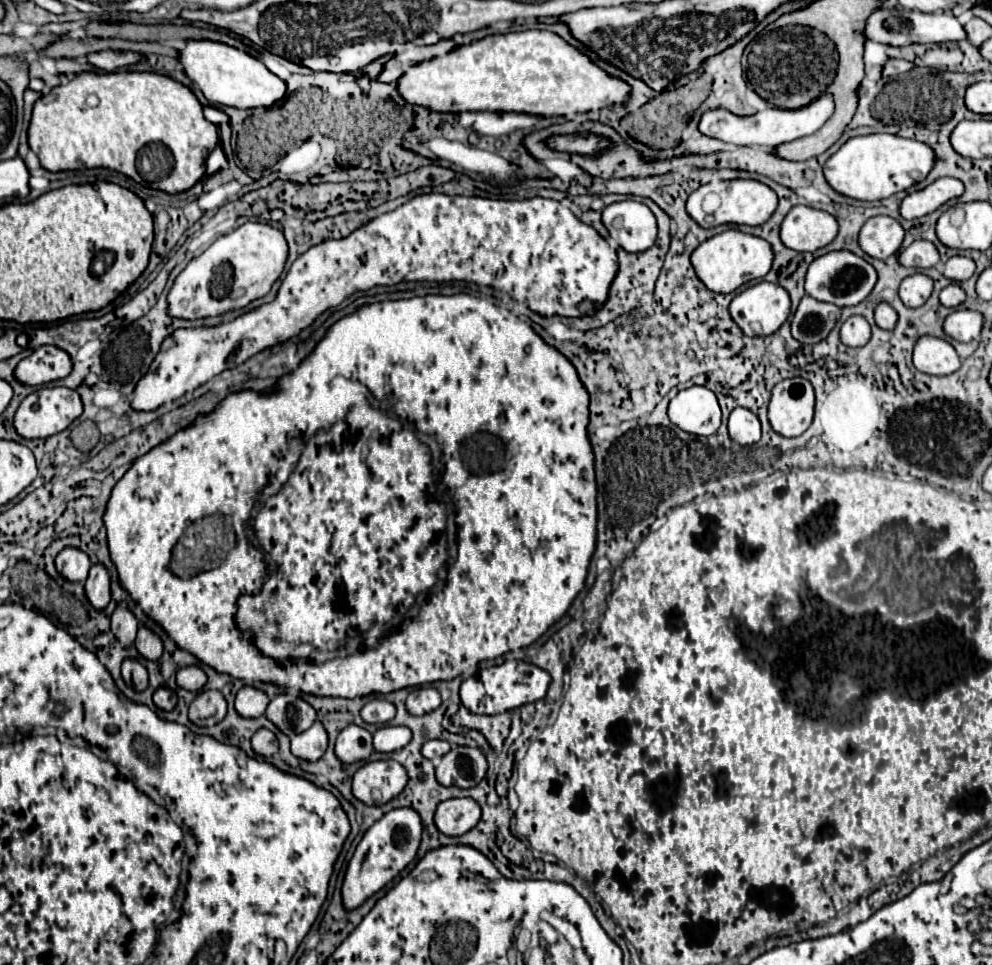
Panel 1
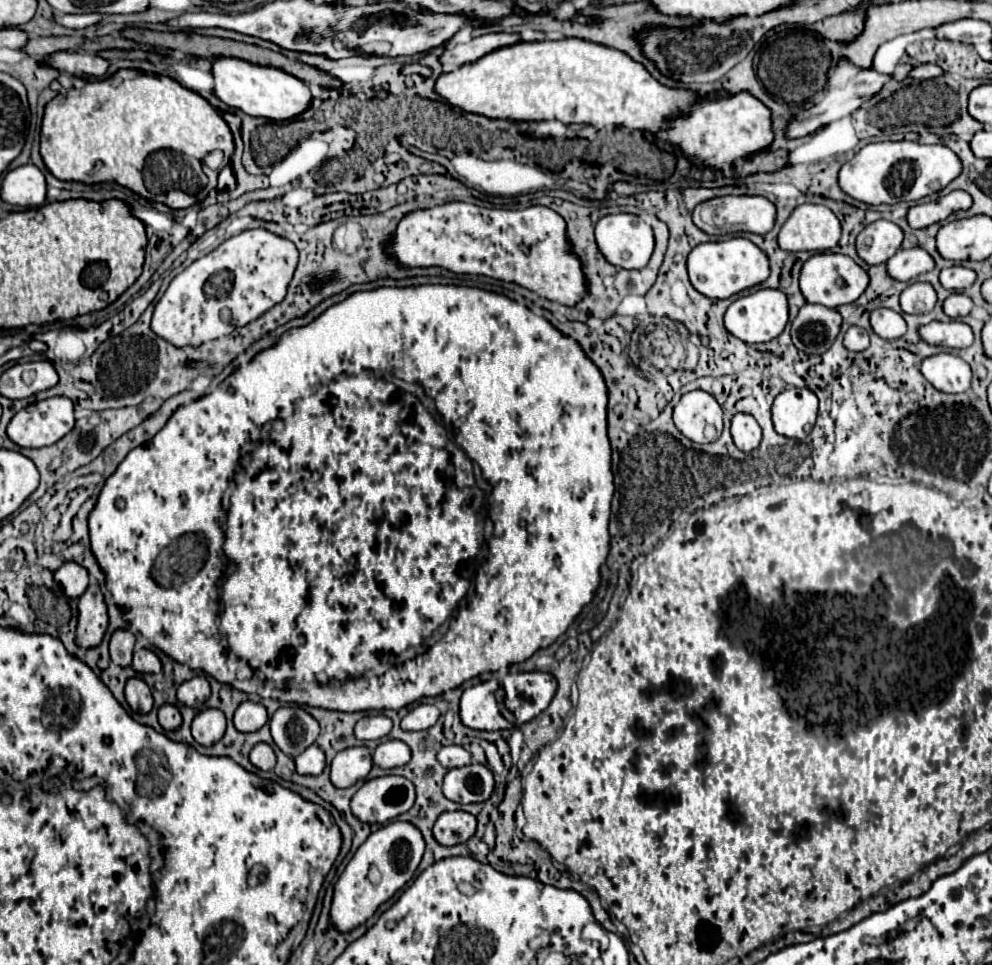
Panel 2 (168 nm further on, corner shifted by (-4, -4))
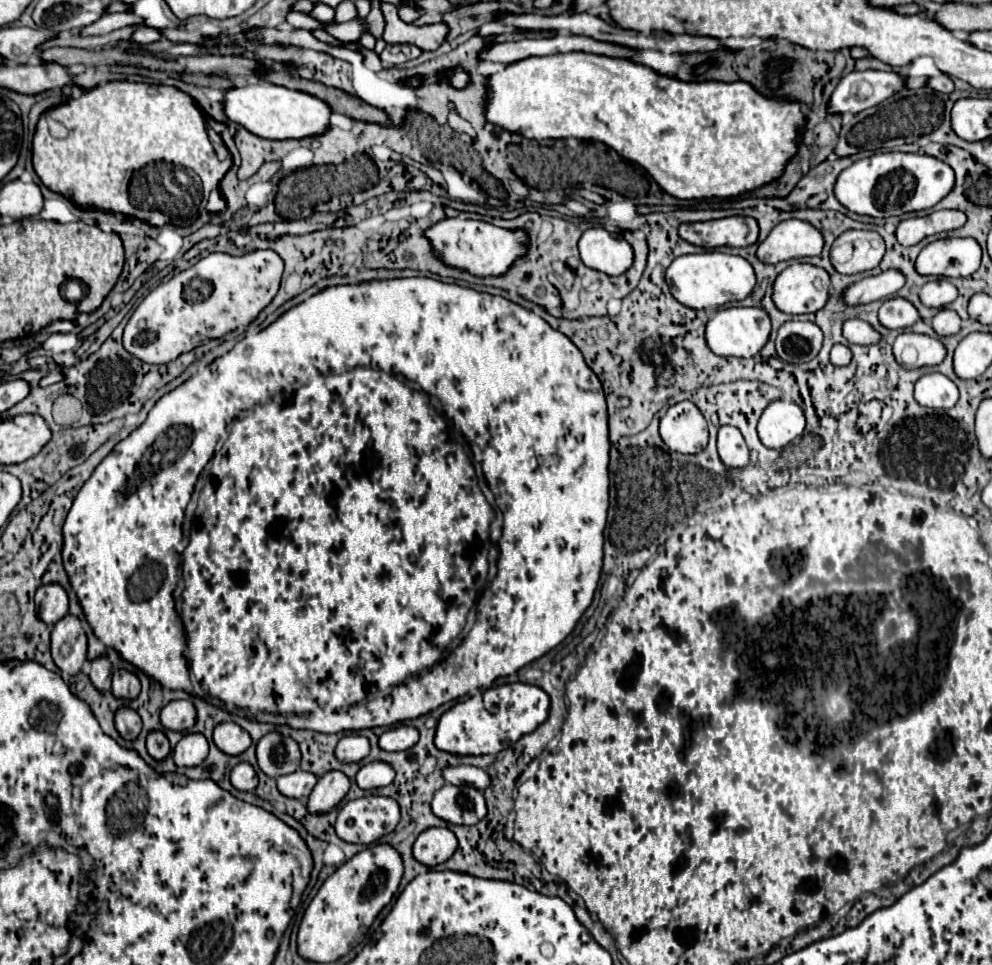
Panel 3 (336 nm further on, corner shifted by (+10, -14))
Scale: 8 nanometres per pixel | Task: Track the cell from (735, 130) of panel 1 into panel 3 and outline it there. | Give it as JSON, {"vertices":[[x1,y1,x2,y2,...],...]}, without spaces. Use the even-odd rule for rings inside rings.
{"vertices":[[886,70,850,72,838,82,836,90,832,92,828,112,858,114,866,108,884,102,892,94,900,92,904,86,906,78,896,72,886,72]]}

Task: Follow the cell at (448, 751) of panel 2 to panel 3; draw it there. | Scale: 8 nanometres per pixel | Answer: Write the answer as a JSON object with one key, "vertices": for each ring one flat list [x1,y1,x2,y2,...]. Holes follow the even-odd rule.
{"vertices":[[456,766,456,768,444,768,444,778,448,784,456,786,474,786,478,790,486,790,490,786,490,774,476,766]]}

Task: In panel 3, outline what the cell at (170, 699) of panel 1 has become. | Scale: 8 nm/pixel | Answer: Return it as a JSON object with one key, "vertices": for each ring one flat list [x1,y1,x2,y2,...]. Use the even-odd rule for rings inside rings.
{"vertices":[[150,732,146,738,146,748,154,760,164,760,170,754,168,738,162,732]]}

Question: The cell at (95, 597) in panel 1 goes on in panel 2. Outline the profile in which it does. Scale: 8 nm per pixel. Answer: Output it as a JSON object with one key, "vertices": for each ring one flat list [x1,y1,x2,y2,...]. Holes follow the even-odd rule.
{"vertices":[[92,582,78,598,78,628,76,640,84,648,96,646,108,626,108,608,98,582]]}

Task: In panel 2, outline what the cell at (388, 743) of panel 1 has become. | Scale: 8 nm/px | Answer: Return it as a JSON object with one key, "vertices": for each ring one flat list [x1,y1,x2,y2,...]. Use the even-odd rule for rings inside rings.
{"vertices":[[386,740,374,750,374,764,380,768,404,766,410,760,410,748,402,740]]}

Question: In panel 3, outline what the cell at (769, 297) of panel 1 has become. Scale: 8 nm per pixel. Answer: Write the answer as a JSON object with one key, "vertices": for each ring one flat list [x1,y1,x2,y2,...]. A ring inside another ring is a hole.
{"vertices":[[724,308,718,310,706,324,708,348,718,356,756,356,770,336,770,318,760,308]]}

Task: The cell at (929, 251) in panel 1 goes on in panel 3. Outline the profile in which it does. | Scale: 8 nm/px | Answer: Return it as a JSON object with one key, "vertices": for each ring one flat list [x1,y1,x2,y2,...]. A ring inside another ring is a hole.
{"vertices":[[886,270,878,276,866,276,860,282,850,284,842,292,842,302,846,306,858,306,868,304,874,300,884,300,892,294,896,294,904,286,904,274,898,270]]}

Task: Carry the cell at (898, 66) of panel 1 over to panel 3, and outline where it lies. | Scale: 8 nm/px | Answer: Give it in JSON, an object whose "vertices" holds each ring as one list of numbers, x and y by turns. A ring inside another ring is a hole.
{"vertices":[[938,74,938,76,930,78,928,86,934,90,940,90,940,92,946,92,946,94,950,94,954,90,954,82,946,74]]}

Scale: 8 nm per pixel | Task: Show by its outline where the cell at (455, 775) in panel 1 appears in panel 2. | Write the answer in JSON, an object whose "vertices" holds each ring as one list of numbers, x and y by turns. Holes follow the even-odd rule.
{"vertices":[[478,762,452,768,444,776,444,796,460,804,484,802,490,798,492,790,494,790,494,776,486,766]]}

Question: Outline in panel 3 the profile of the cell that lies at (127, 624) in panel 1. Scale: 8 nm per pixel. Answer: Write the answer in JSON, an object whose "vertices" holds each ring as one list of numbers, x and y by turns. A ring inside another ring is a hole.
{"vertices":[[96,658,90,664,90,682,96,690,108,692,112,682,112,664,106,658]]}

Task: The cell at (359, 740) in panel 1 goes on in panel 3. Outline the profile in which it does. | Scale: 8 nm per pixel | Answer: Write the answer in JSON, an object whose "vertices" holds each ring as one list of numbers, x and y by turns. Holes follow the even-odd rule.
{"vertices":[[328,772,324,774,324,778,318,778,318,784,314,786,306,808,310,814,326,814,330,810,334,810,342,798,348,794,350,788,350,780,342,774,342,772]]}

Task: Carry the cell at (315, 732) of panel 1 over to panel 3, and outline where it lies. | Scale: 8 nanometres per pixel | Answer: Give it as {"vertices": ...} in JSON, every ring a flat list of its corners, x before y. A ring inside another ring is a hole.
{"vertices":[[296,770,296,774,286,774,286,776,280,776,276,782,278,782,278,790,288,796,288,798,308,798,310,792,314,790,316,786,316,776,314,774,308,774,304,770]]}

